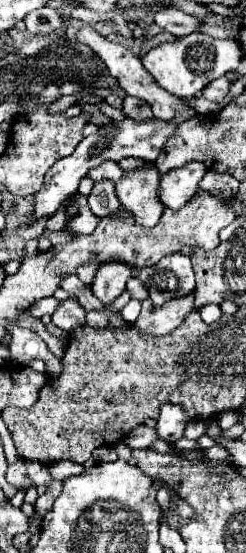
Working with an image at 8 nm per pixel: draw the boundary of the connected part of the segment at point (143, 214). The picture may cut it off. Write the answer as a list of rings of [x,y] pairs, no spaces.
[[[144,166],[136,172],[126,172],[124,180],[116,184],[120,206],[134,218],[138,226],[154,228],[162,216],[162,202],[158,198],[160,174],[154,166]]]

